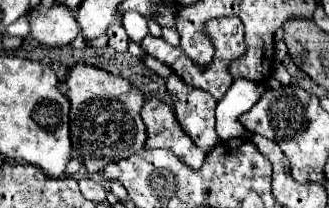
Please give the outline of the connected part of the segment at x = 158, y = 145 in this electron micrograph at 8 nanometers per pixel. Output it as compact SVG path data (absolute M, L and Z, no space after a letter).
M147 99L141 117L147 125L147 149L169 149L187 163L191 169L199 169L205 161L205 153L181 131L181 125L177 123L173 109L165 105L159 99Z

